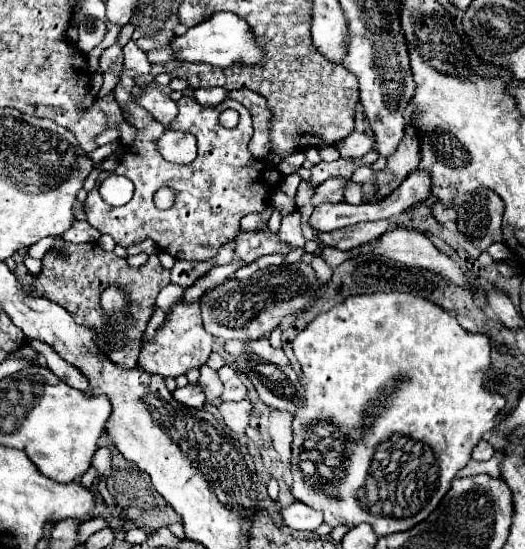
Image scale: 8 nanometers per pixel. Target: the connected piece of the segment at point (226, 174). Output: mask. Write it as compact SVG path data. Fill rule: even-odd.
M182 97L178 101L178 107L180 111L176 119L172 119L168 125L148 119L144 111L136 111L132 119L126 119L138 129L138 137L134 145L126 149L116 171L112 173L124 175L134 183L134 197L122 207L108 205L98 193L100 183L108 177L108 171L104 171L98 177L94 189L88 193L84 213L88 217L86 221L92 227L96 227L100 233L110 235L124 247L150 237L162 251L166 251L174 259L206 261L212 259L216 251L238 233L240 219L244 215L266 209L274 187L280 185L284 177L276 165L260 161L248 151L248 143L252 139L252 115L242 103L228 99L216 107L202 107L194 97ZM224 109L236 109L240 113L238 127L224 129L218 123L218 117ZM166 129L186 131L196 137L198 157L192 163L168 163L160 155L158 139L164 135ZM164 185L176 191L176 203L172 209L160 211L156 209L152 197Z

